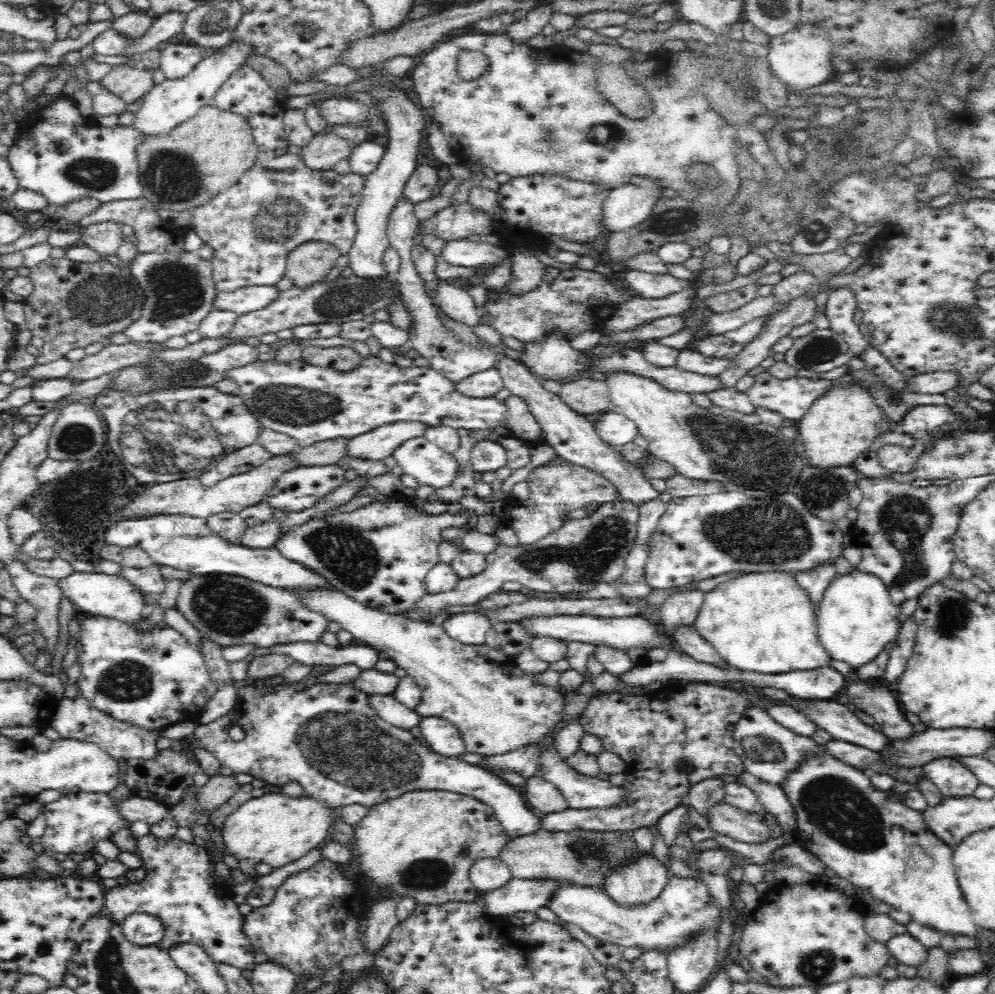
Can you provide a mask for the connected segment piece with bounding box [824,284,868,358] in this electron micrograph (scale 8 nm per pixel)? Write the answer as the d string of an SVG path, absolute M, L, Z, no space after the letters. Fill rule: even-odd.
M844 284L830 291L824 313L829 320L829 328L846 341L852 356L861 358L868 344L863 340L857 324L853 323L856 306L854 291L851 290L849 284Z

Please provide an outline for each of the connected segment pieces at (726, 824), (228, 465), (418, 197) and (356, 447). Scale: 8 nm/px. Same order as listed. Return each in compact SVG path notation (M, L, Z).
M724 802L714 805L706 814L709 827L738 842L766 842L771 839L768 827L757 813L746 812Z
M256 442L249 447L220 456L198 476L198 480L204 486L214 486L230 475L244 474L250 469L259 467L270 460L270 457L270 453Z
M422 164L412 172L408 178L406 187L403 189L403 196L412 203L433 198L439 191L439 175L436 168Z
M400 421L379 426L366 434L349 439L347 454L364 460L382 460L411 438L424 437L428 428L423 422Z

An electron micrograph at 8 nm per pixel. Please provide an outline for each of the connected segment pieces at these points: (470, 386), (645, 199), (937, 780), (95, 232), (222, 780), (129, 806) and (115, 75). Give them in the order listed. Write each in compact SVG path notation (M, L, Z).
M492 367L457 382L455 387L470 398L490 398L503 387L503 380L499 370Z
M631 182L612 189L602 206L602 228L610 233L636 227L651 216L661 190L637 188Z
M944 757L934 759L922 766L926 778L930 779L943 797L960 798L973 796L979 780L960 762Z
M102 222L93 224L81 230L82 242L88 248L99 252L102 257L116 253L117 248L122 244L121 222Z
M214 775L199 788L197 792L197 808L201 812L212 812L228 802L241 787L234 775Z
M132 797L127 801L122 801L117 811L132 823L142 821L148 826L158 824L158 821L164 820L168 816L168 807L158 804L152 799L142 797Z
M128 65L113 67L99 83L126 104L142 98L155 85L151 71L141 66Z

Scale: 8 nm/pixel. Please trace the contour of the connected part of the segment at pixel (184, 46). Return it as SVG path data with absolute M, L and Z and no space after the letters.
M170 42L160 51L159 69L168 80L184 78L202 60L202 54L193 43Z

